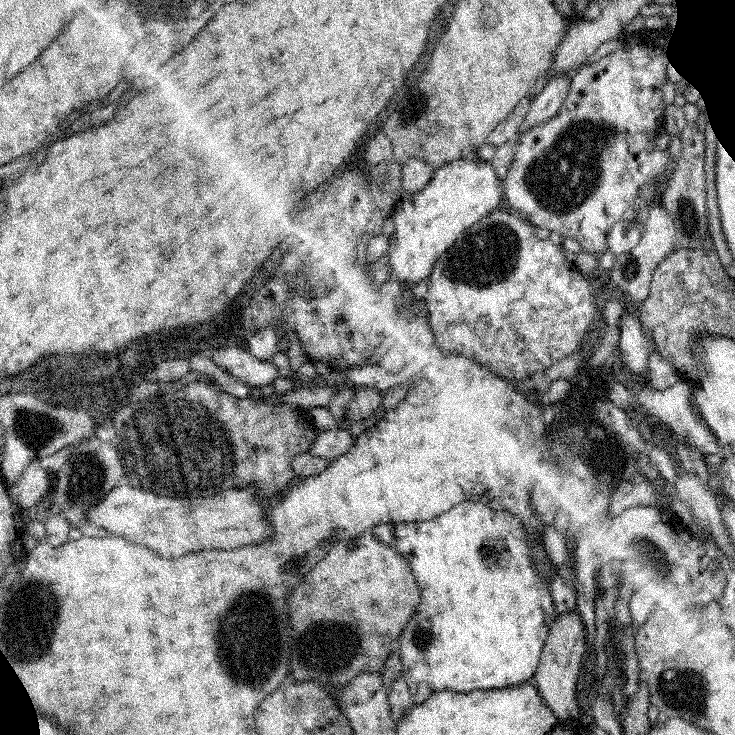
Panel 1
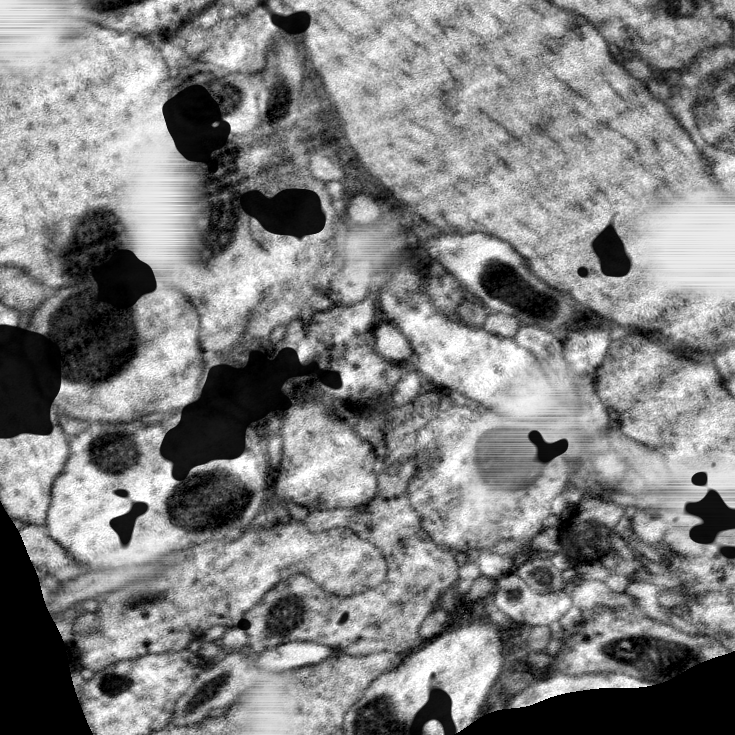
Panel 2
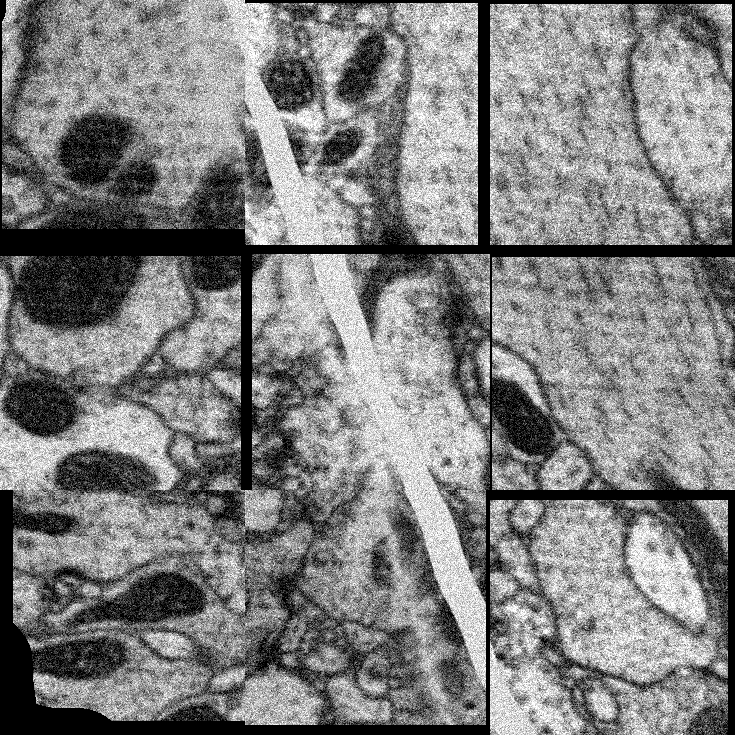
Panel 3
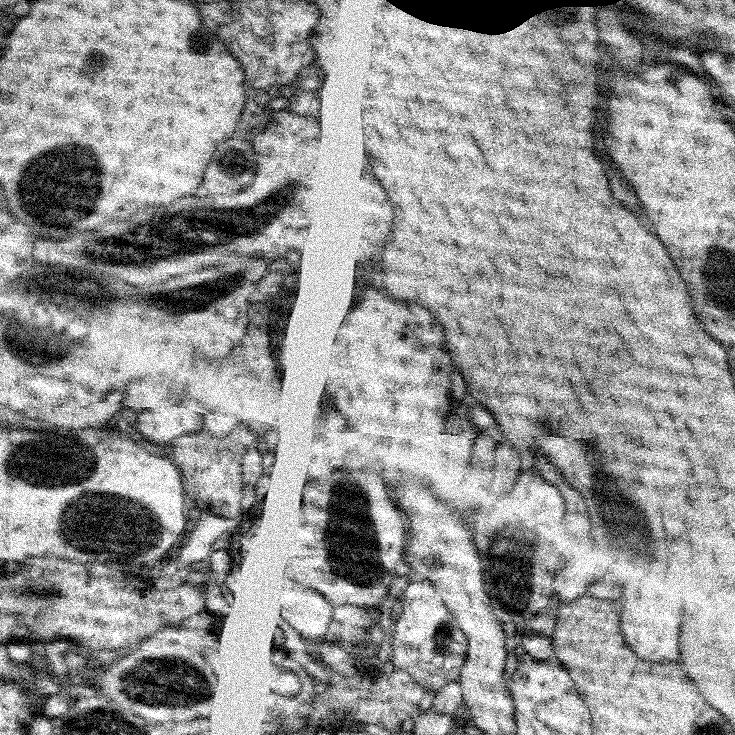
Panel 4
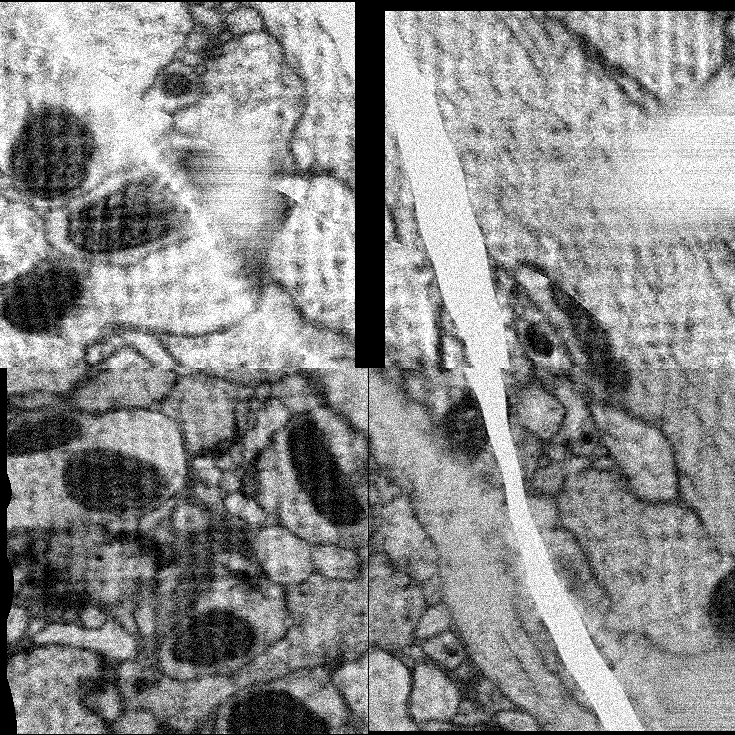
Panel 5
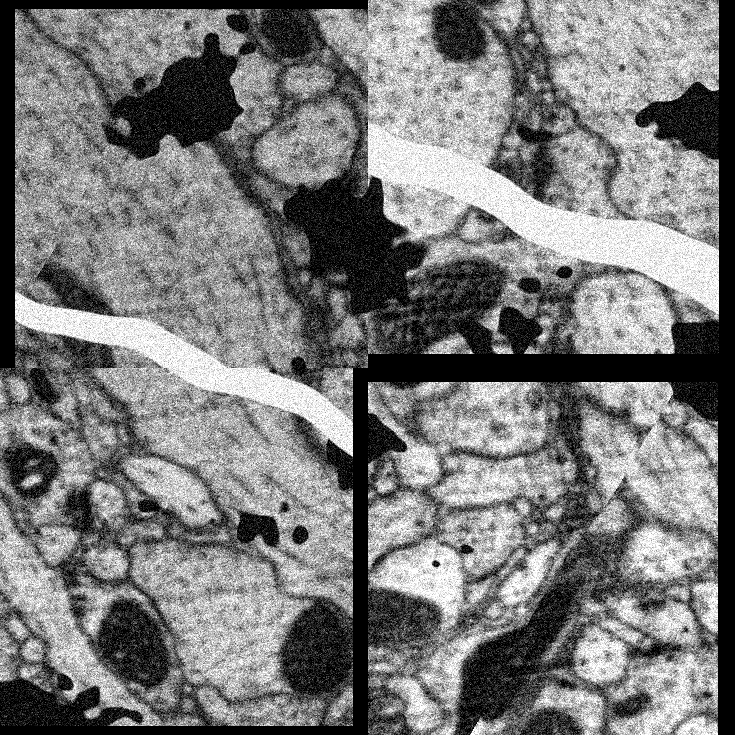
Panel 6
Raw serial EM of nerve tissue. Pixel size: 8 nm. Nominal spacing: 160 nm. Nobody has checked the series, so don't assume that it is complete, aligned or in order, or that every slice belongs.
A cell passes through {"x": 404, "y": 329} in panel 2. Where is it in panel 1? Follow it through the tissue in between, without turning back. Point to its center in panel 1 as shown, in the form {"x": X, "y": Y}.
{"x": 464, "y": 189}

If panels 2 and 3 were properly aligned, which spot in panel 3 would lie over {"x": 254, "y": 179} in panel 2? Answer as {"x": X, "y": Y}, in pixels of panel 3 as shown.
{"x": 310, "y": 174}

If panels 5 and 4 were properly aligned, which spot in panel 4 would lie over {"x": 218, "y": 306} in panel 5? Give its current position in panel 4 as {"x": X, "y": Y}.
{"x": 206, "y": 352}

